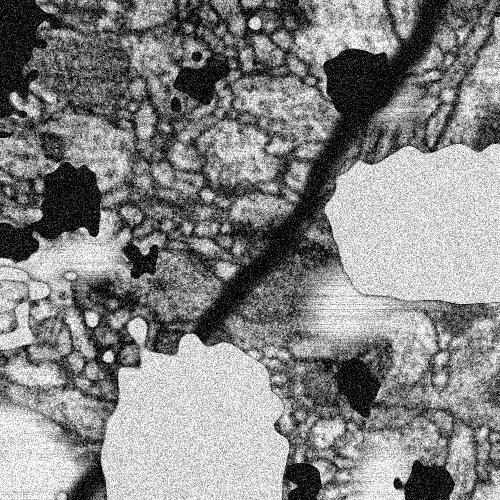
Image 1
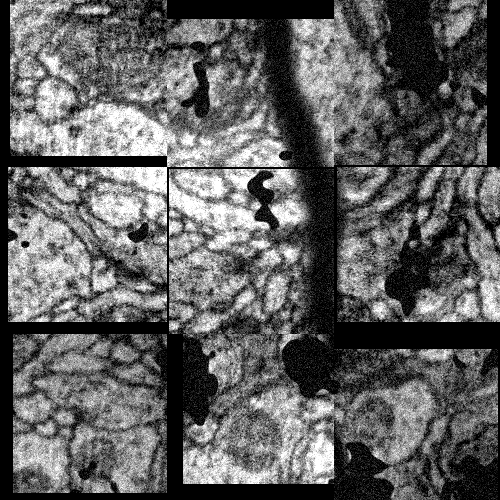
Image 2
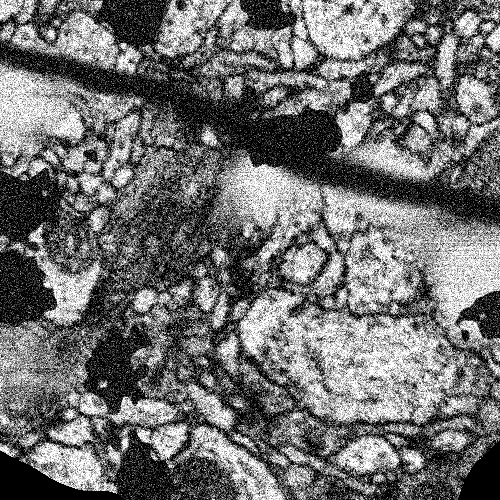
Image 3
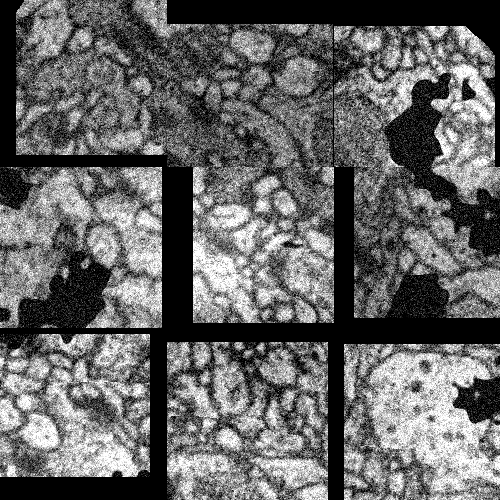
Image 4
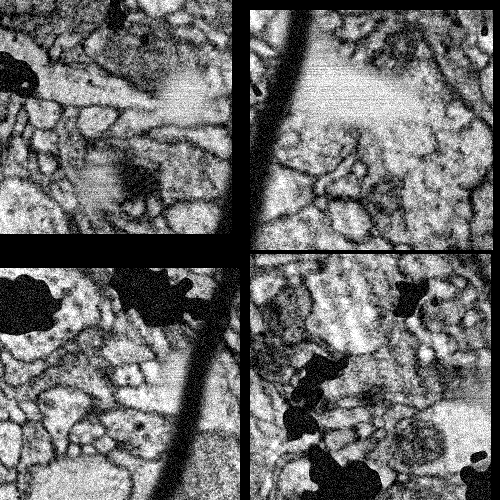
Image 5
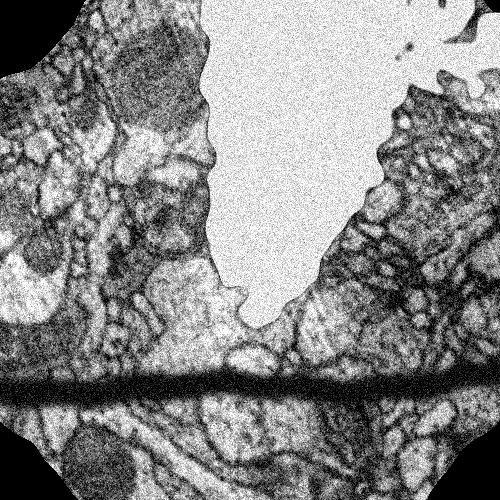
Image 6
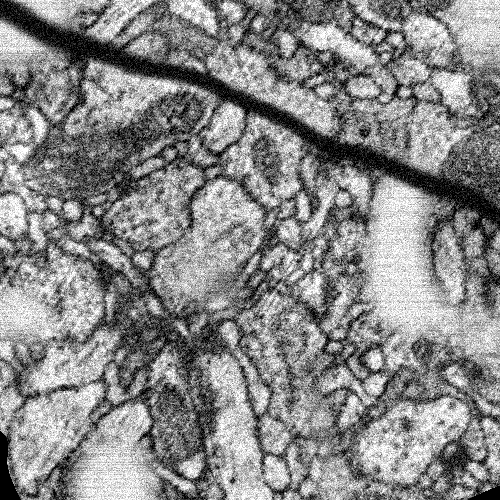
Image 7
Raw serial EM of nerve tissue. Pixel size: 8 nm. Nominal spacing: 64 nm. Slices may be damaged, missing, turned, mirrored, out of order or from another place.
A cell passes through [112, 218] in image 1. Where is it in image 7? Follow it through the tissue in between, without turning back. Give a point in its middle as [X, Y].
[310, 288]

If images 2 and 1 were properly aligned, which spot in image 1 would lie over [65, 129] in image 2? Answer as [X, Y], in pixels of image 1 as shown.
[43, 144]

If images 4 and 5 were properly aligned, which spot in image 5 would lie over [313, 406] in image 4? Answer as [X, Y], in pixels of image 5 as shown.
[121, 202]

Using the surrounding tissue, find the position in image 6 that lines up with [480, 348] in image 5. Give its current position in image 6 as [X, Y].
[87, 364]

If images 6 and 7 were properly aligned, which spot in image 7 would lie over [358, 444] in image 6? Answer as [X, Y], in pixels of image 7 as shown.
[52, 172]

